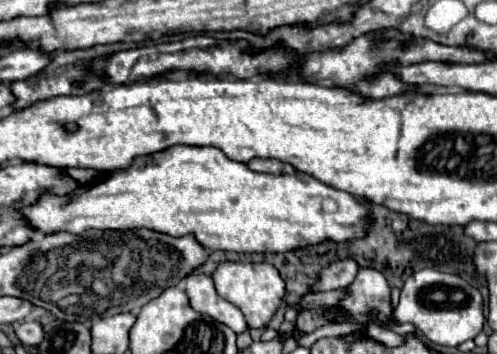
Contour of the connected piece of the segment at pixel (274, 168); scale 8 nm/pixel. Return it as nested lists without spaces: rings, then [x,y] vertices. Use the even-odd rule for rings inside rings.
[[[251,159],[247,163],[247,167],[251,167],[251,171],[263,171],[269,175],[281,175],[281,173],[295,173],[295,169],[287,163],[275,161],[275,159]]]

